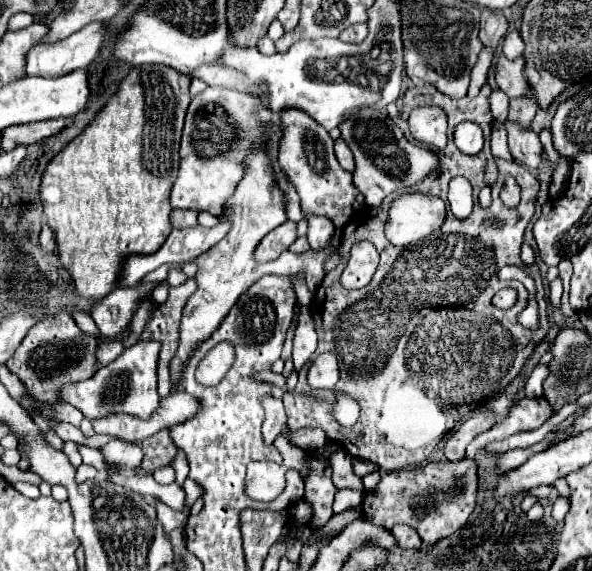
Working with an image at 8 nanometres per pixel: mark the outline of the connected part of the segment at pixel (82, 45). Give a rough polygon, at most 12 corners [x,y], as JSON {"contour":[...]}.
{"contour":[[105,23],[25,57],[25,73],[61,77],[97,57]]}

